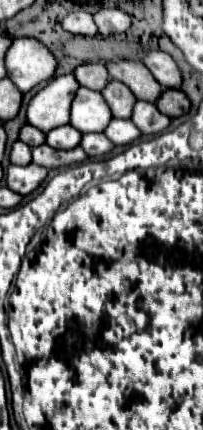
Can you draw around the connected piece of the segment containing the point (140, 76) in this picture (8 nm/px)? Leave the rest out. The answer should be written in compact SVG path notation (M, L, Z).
M134 60L106 62L106 70L110 72L110 78L124 82L138 100L156 102L156 98L162 94L162 86L154 80L150 72L146 72L142 62L134 62Z

